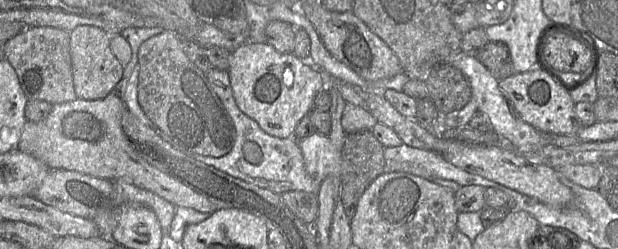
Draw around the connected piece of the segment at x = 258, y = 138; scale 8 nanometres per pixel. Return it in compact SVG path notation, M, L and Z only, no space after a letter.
M213 68L206 74L206 77L234 122L236 129L234 146L228 154L219 158L199 155L193 152L183 153L233 177L255 184L279 195L288 191L317 193L321 183L317 182L307 173L299 141L295 138L271 136L263 131L255 120L244 114L237 106L234 98L228 71Z

